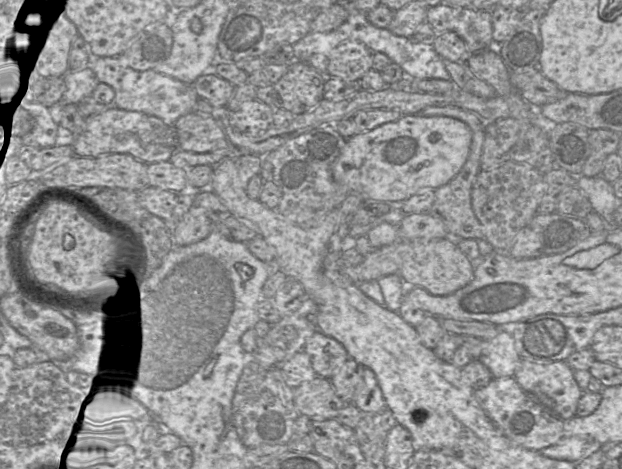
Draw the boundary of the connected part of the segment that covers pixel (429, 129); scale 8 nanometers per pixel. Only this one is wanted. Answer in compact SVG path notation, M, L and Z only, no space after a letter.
M404 114L396 121L382 124L370 131L357 132L347 139L335 162L333 177L350 192L360 194L364 200L403 202L422 190L436 190L451 181L465 164L471 142L470 127L459 119L448 116Z

